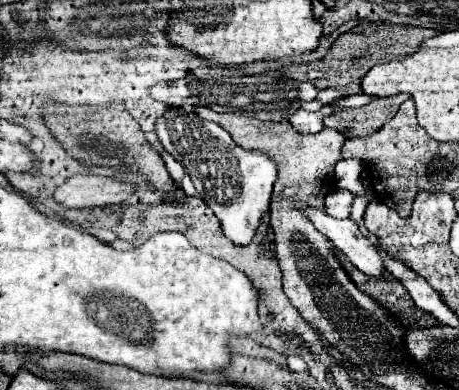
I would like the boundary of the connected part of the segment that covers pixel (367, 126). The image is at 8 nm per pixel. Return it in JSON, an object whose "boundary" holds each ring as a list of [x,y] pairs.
{"boundary":[[[401,93],[387,99],[373,99],[359,109],[341,109],[325,119],[325,127],[337,129],[345,137],[367,137],[391,121],[401,103],[409,98],[409,94]]]}

